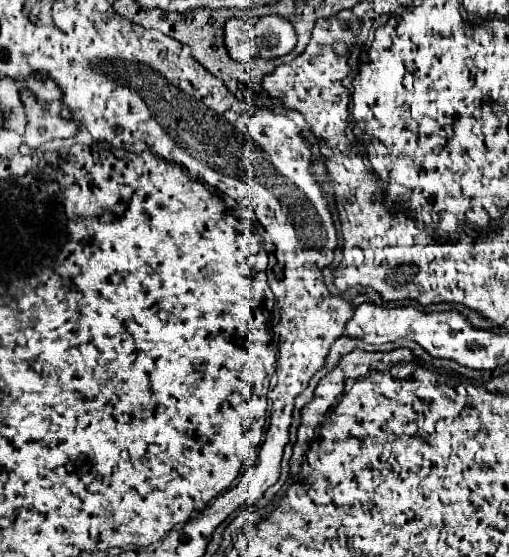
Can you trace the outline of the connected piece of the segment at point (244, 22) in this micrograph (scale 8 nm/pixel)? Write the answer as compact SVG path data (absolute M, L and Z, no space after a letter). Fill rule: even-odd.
M263 17L263 19L229 19L225 23L225 45L235 61L251 61L255 57L263 59L273 59L287 55L297 43L293 25L287 19L281 17Z

